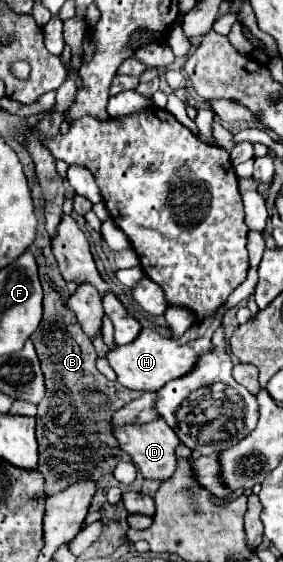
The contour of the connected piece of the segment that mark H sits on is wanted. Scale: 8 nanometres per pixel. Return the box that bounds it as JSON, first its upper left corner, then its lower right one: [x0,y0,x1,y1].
[107,232,266,392]

